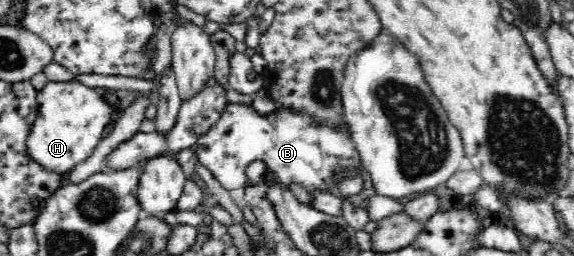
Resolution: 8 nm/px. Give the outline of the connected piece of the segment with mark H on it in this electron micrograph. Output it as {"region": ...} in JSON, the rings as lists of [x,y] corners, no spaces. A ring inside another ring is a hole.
{"region":[[[75,78],[63,82],[47,82],[37,93],[37,103],[39,115],[37,115],[36,125],[33,126],[28,142],[30,155],[34,161],[41,163],[49,171],[58,171],[66,175],[94,153],[97,145],[103,139],[105,129],[110,129],[116,118],[113,114],[115,102],[110,100],[102,89],[87,87],[81,81],[76,81]]]}

